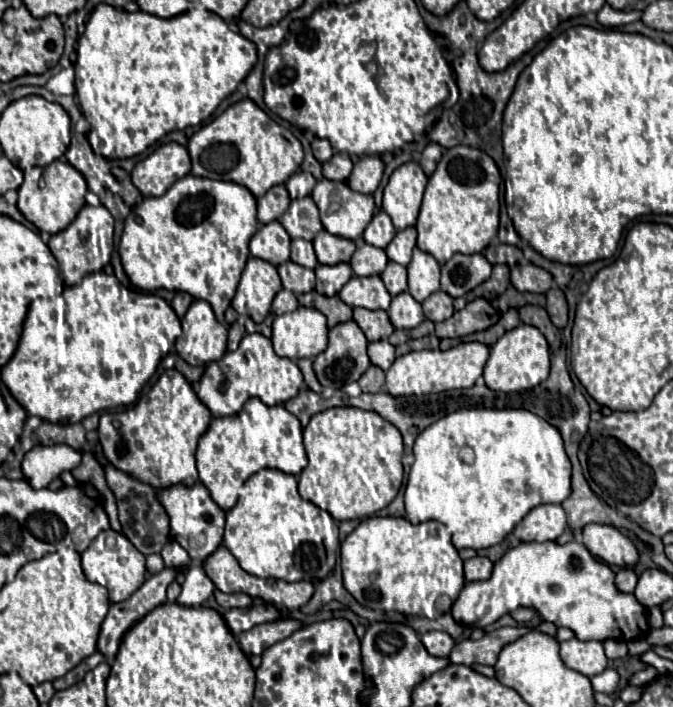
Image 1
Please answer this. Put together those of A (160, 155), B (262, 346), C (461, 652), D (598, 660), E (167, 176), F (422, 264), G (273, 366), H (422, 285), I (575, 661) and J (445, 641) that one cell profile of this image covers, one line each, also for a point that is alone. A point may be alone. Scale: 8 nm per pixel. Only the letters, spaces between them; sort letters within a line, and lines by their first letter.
A E
B G
C
D I
F H
J

